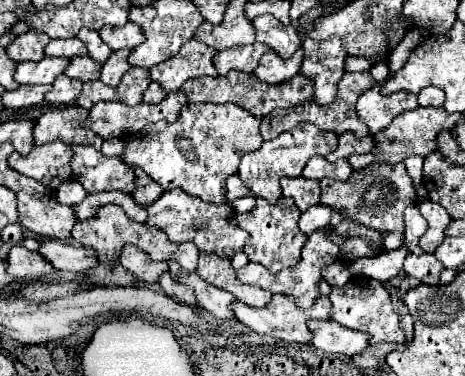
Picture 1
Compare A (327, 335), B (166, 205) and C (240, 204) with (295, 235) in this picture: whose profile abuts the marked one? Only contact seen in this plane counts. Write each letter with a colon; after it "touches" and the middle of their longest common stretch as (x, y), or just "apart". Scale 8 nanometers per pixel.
A: apart
B: touches (244, 229)
C: touches (251, 209)

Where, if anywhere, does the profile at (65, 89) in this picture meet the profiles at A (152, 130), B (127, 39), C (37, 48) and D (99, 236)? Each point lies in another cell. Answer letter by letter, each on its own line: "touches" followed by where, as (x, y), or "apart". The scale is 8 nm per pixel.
A: apart
B: apart
C: apart
D: apart

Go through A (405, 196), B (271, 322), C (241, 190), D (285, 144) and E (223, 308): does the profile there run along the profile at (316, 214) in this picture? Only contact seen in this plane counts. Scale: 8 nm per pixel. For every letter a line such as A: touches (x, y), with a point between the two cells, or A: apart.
A: touches (326, 205)
B: apart
C: apart
D: apart
E: apart

